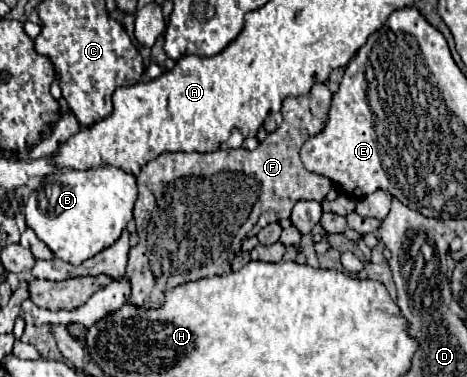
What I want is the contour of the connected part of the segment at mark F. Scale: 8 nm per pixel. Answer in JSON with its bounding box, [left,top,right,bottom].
[124,84,332,308]

